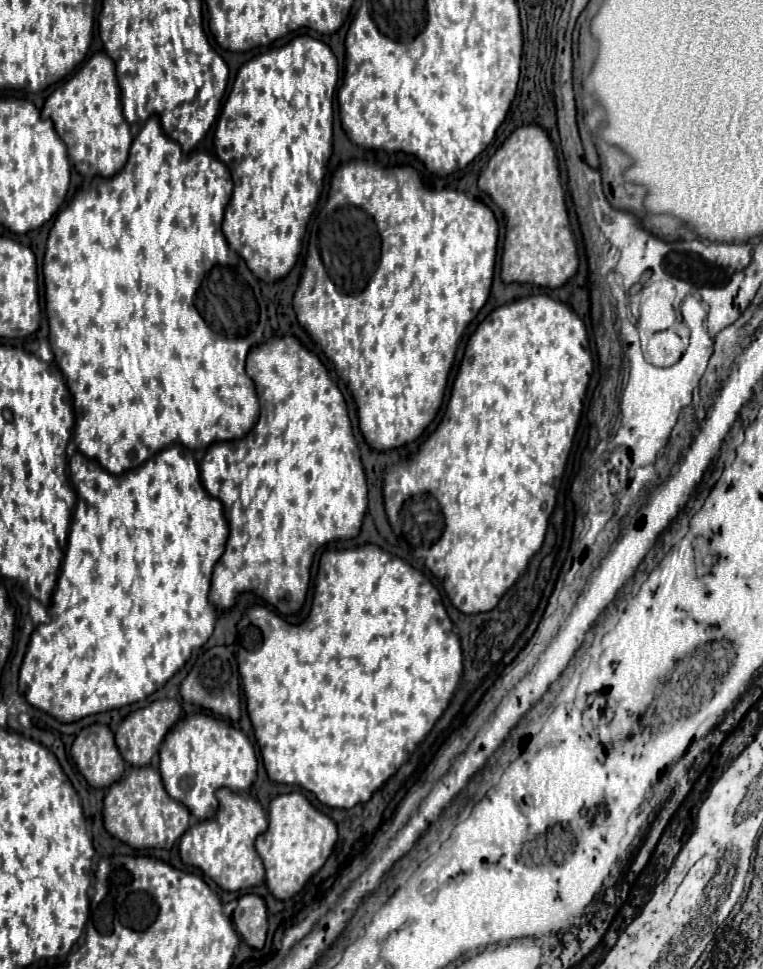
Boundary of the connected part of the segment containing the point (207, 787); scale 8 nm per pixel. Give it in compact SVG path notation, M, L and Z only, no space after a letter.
M199 712L183 716L171 726L159 750L159 770L169 796L185 804L199 820L205 820L217 812L217 788L229 786L235 792L249 790L255 780L257 760L249 738L239 728Z

